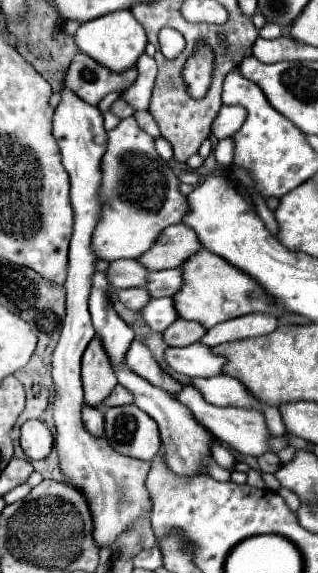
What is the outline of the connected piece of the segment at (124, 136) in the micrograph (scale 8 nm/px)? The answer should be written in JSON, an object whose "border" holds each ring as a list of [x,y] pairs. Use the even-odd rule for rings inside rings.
{"border":[[[133,116],[121,120],[121,124],[109,132],[107,150],[101,160],[101,172],[103,180],[99,188],[99,198],[103,200],[103,206],[101,206],[101,218],[91,238],[91,250],[97,258],[101,256],[111,256],[113,260],[139,258],[145,250],[151,248],[151,244],[157,240],[163,228],[181,222],[183,214],[187,212],[187,198],[179,192],[179,178],[171,172],[167,162],[161,160],[161,156],[155,152],[153,138],[137,126]]]}

